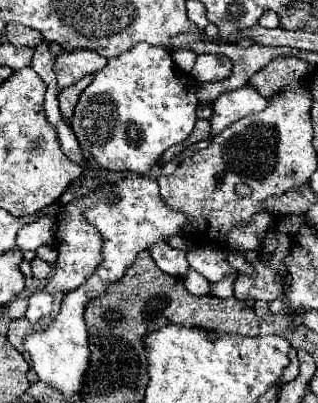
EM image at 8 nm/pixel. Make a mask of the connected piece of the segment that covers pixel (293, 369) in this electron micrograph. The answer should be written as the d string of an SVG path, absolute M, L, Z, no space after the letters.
M291 347L289 351L290 364L287 366L280 382L287 383L294 380L299 374L299 360L297 357L297 351Z

